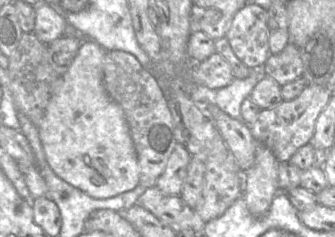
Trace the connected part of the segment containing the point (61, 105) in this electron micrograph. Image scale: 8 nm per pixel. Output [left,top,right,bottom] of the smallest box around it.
[38,39,139,199]

